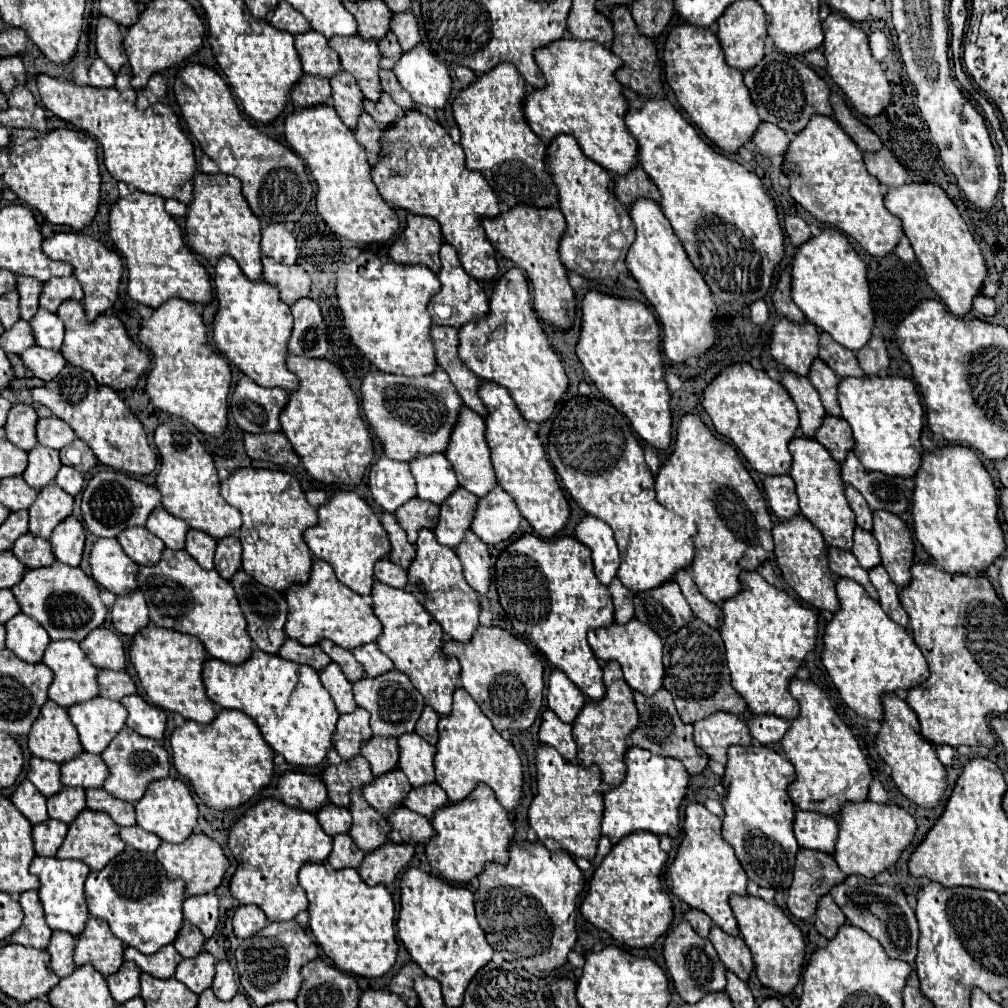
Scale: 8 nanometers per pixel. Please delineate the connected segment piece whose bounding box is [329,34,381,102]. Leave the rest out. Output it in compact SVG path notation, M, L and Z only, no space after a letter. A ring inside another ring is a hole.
M333 36L329 46L339 54L343 70L347 70L359 84L367 100L379 100L379 58L381 52L375 40L363 40L355 36Z

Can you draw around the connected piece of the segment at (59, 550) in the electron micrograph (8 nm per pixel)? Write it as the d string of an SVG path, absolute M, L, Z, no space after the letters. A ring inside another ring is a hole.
M69 516L53 530L49 542L51 542L57 562L63 562L69 566L79 566L83 546L85 546L83 524L75 516Z

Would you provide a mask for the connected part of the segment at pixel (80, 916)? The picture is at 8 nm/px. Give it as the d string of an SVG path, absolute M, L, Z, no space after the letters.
M35 856L31 862L31 874L35 874L41 882L39 900L45 910L45 922L51 930L63 930L73 936L79 936L89 918L83 884L89 874L89 866L81 860L59 860L59 858L41 858Z

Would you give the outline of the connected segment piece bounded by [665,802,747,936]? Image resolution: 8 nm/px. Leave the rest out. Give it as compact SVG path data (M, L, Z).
M691 802L685 808L683 838L677 848L675 860L665 872L665 882L677 898L687 902L691 908L709 914L711 920L727 934L739 934L737 920L729 906L729 896L747 894L747 874L735 858L733 848L721 838L721 818L707 812L707 808L697 802Z

